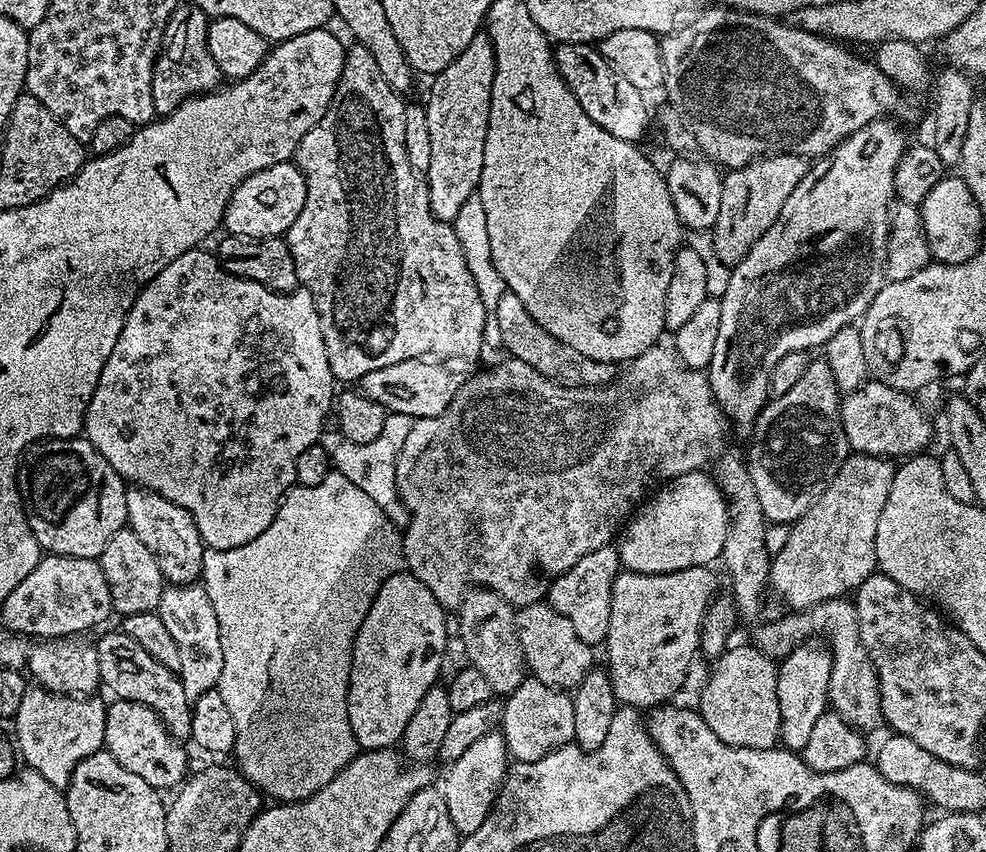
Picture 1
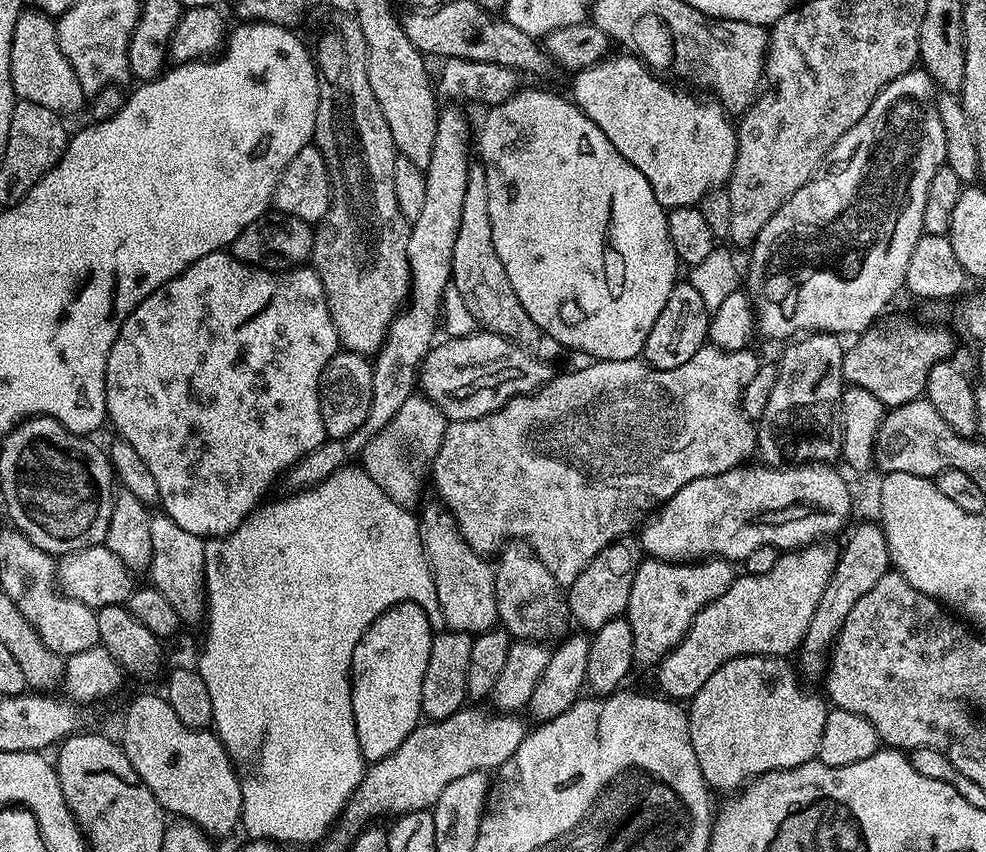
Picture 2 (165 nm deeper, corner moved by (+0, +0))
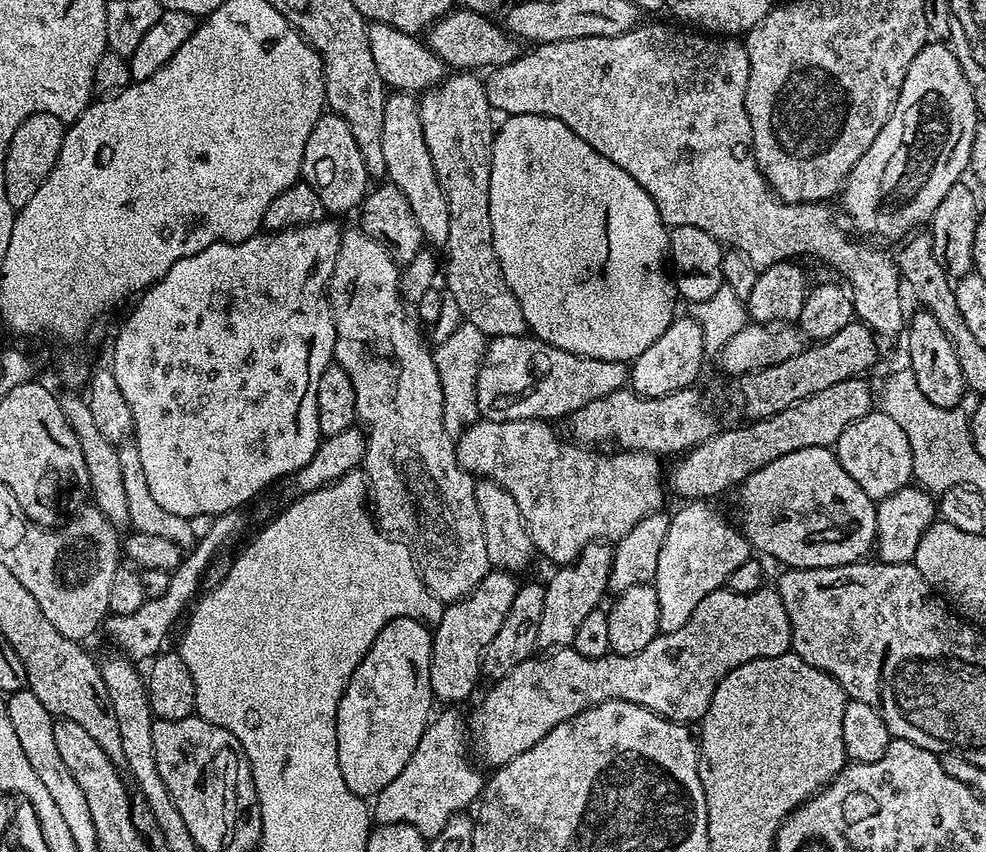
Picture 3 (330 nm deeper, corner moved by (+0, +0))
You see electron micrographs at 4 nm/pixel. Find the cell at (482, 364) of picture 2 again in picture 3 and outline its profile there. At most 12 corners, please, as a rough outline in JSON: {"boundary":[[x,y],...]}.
{"boundary":[[487,341],[485,420],[567,418],[629,383],[623,360]]}

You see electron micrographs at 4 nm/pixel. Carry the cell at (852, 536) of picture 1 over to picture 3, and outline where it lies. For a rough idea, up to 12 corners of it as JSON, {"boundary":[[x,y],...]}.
{"boundary":[[725,586],[633,656],[514,666],[470,736],[491,766],[607,700],[704,719],[730,670],[791,647],[775,587]]}

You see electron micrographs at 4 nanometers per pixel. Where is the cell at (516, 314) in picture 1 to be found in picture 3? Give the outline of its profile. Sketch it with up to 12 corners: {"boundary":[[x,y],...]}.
{"boundary":[[472,70],[419,97],[448,286],[487,338],[528,323],[490,226],[494,109]]}

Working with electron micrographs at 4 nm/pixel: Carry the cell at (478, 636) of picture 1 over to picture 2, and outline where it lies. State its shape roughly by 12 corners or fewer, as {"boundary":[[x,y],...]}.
{"boundary":[[439,502],[420,537],[445,629],[497,627],[493,565]]}

